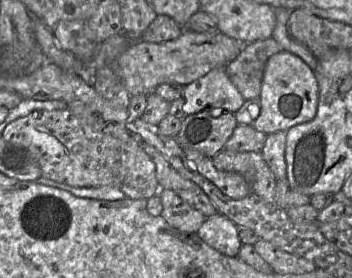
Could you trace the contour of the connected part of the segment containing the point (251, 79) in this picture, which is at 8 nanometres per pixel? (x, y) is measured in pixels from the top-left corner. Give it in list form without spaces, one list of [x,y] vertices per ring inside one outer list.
[[[273,37],[243,44],[239,55],[226,66],[226,72],[244,99],[260,98],[267,60],[282,51]]]

